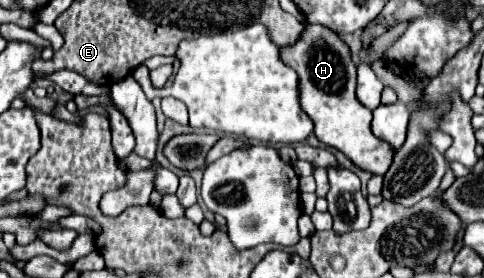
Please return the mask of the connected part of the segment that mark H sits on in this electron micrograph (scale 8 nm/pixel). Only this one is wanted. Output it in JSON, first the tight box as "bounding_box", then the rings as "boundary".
{"bounding_box":[280,24,396,174],"boundary":[[[308,24],[296,44],[284,46],[280,52],[284,64],[292,66],[300,76],[300,106],[314,120],[314,134],[326,146],[338,148],[346,154],[358,168],[380,174],[388,172],[396,150],[384,140],[376,138],[370,130],[372,110],[362,108],[356,98],[356,66],[350,60],[348,46],[338,40],[338,36],[320,26]]]}

